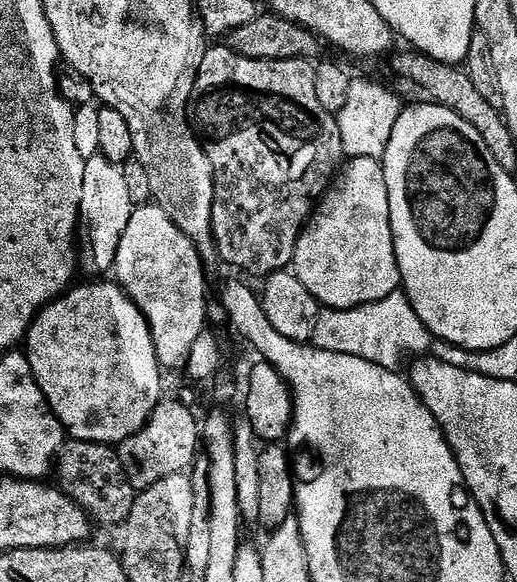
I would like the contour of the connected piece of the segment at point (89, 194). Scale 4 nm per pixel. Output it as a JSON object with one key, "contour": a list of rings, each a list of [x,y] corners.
{"contour":[[[103,156],[89,157],[85,163],[85,177],[81,191],[81,207],[79,208],[79,227],[77,230],[77,265],[80,270],[95,275],[107,275],[115,268],[117,247],[121,247],[121,235],[125,235],[125,227],[129,227],[129,219],[137,206],[129,199],[129,190],[125,183],[123,166],[113,163]]]}

